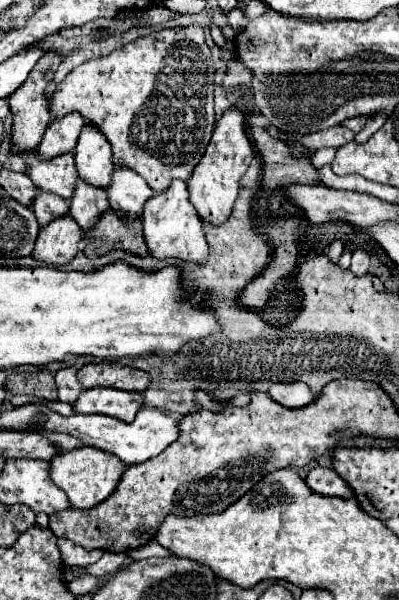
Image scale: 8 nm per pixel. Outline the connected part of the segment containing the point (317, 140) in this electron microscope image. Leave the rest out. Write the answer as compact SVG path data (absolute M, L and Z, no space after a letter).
M337 125L337 127L325 129L325 131L317 131L317 133L313 133L313 135L303 135L303 137L301 137L301 135L287 135L287 137L303 143L303 145L305 145L307 149L311 149L311 151L317 151L317 149L321 149L321 147L335 147L335 149L337 149L337 147L353 141L353 139L355 139L355 133L349 131L347 127Z

